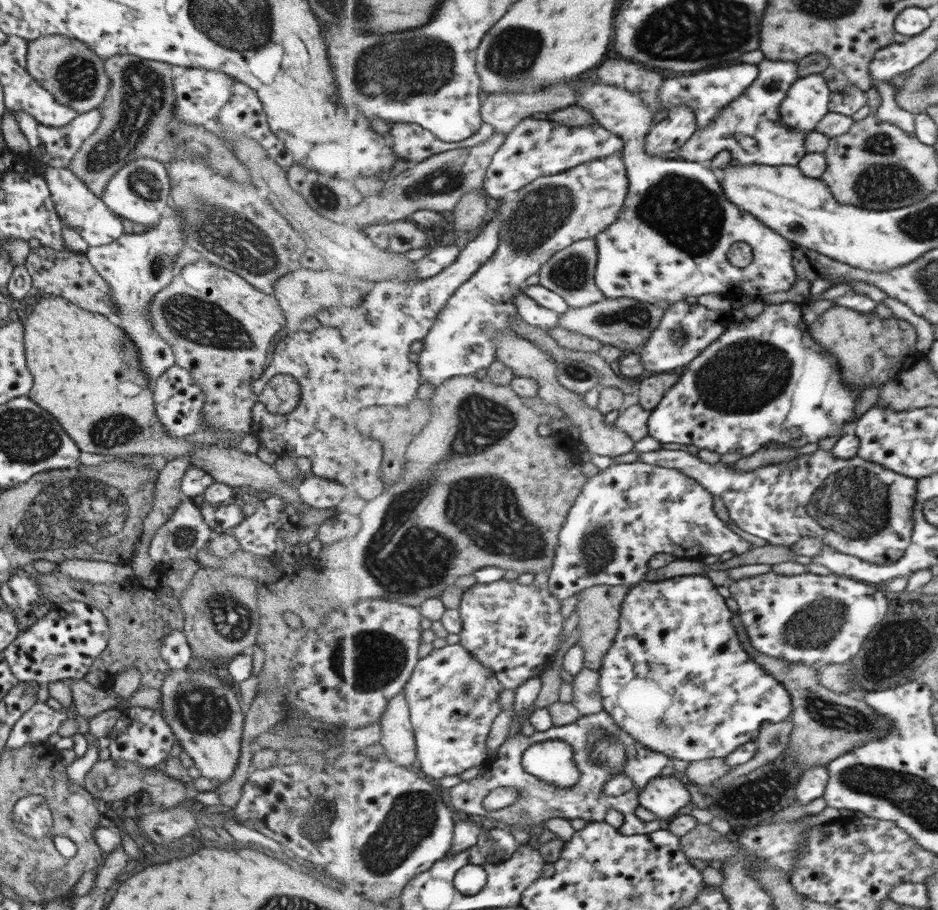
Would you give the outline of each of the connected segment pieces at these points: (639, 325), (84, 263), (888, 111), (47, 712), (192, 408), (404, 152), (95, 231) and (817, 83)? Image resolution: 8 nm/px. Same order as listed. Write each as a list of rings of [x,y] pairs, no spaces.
[[[607,298],[601,302],[593,303],[589,306],[570,308],[561,315],[558,322],[559,327],[563,327],[573,333],[599,340],[604,345],[612,345],[621,350],[640,354],[649,342],[649,337],[660,325],[665,316],[666,310],[656,304],[641,302],[634,298]]]
[[[40,246],[30,250],[24,265],[31,277],[34,292],[64,298],[80,309],[103,316],[116,315],[116,307],[108,296],[109,289],[105,281],[97,275],[97,271],[89,264],[85,255],[69,251],[55,251]]]
[[[872,80],[871,84],[880,96],[880,105],[874,115],[883,122],[890,122],[895,126],[905,128],[909,134],[916,134],[916,115],[903,110],[896,101],[896,91],[888,82]]]
[[[43,702],[32,705],[13,723],[1,753],[23,748],[27,742],[47,742],[48,736],[55,733],[57,727],[66,719],[65,711],[52,710]]]
[[[173,365],[160,374],[152,386],[152,399],[155,416],[164,428],[164,432],[172,438],[181,439],[195,431],[207,429],[206,424],[202,422],[203,397],[200,386],[184,368]]]
[[[396,122],[389,126],[396,153],[412,165],[440,152],[447,152],[445,141],[420,124]]]
[[[37,164],[37,168],[48,186],[50,200],[59,221],[64,227],[75,229],[88,247],[107,245],[124,234],[121,221],[70,170],[46,164]]]
[[[811,74],[797,80],[789,89],[780,115],[787,128],[807,135],[816,130],[829,112],[831,90],[821,74]]]

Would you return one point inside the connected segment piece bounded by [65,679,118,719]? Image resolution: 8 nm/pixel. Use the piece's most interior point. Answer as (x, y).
(88, 702)

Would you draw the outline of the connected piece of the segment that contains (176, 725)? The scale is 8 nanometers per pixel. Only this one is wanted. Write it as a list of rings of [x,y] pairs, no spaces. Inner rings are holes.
[[[187,667],[169,669],[158,690],[161,693],[158,714],[167,723],[185,754],[191,758],[192,766],[199,770],[201,777],[216,780],[219,784],[227,780],[236,767],[240,749],[243,714],[239,707],[238,694],[211,672],[202,669],[189,670]]]

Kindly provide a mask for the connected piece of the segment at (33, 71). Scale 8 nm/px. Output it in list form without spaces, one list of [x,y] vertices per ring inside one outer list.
[[[60,34],[26,41],[26,71],[41,88],[62,105],[83,114],[96,108],[109,89],[104,63],[86,44]]]

